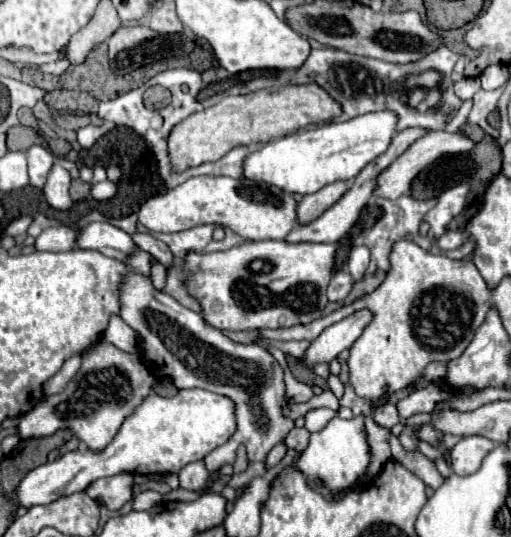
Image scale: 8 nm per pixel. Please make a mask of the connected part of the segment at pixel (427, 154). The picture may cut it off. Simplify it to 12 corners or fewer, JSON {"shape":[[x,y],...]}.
{"shape":[[430,131],[374,183],[374,197],[398,199],[440,155],[466,153],[462,133]]}

